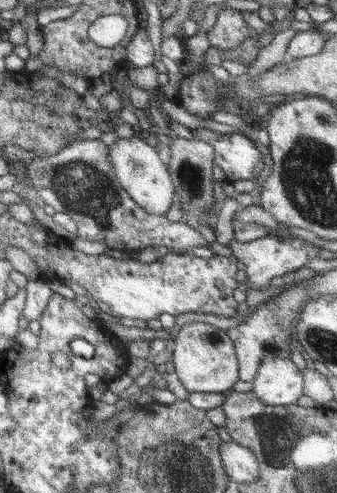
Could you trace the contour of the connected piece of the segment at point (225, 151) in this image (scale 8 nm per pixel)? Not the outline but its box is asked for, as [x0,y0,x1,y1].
[191,127,265,183]

